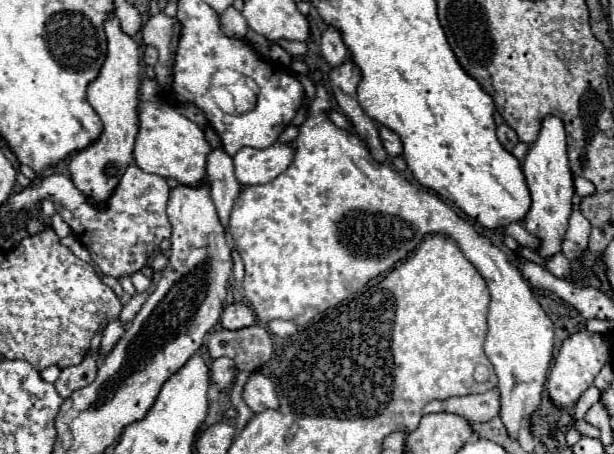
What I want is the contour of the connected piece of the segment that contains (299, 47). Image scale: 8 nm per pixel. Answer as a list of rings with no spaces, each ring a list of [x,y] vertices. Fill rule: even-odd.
[[[278,40],[276,42],[278,46],[282,46],[288,54],[296,54],[296,56],[304,56],[308,50],[306,50],[306,44],[304,42],[286,42],[286,40]]]

